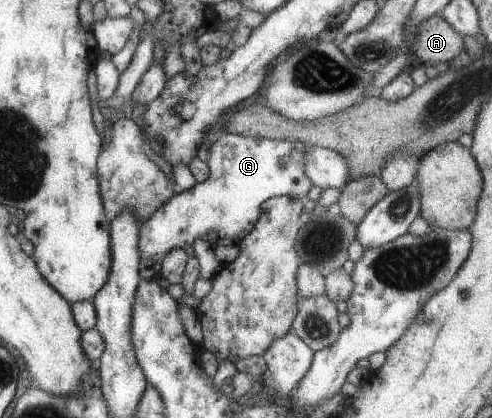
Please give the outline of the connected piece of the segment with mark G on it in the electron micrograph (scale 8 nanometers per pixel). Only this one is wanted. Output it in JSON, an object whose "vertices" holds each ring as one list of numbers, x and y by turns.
{"vertices":[[222,134,208,148,206,161,209,176,205,182,197,183,194,188,182,194,174,194,170,202,160,206,148,220,140,226,138,234,139,271,143,276,159,276,158,267,166,254,176,248,188,248,198,238,204,238,210,245,221,240,222,245,240,245,248,234,252,233,262,212,262,204,270,198,290,196,298,200,307,200,307,193,313,188,306,176,306,150,310,145,298,140,262,139,236,134]]}

